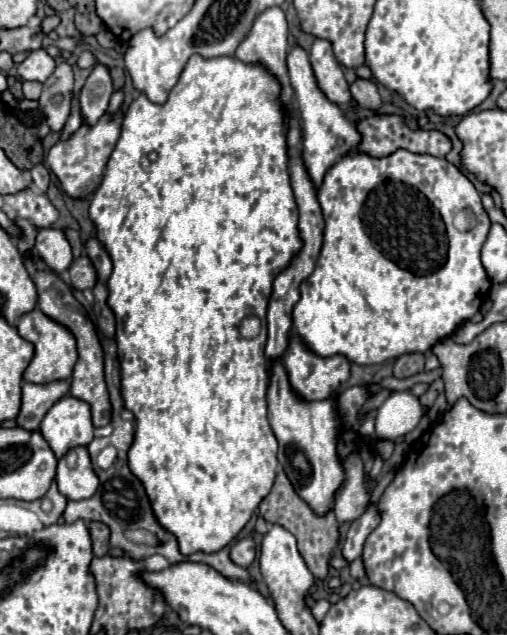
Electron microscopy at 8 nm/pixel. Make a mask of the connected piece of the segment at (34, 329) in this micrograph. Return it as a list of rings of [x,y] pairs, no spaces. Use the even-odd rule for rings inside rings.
[[[34,308],[32,312],[24,314],[18,320],[16,330],[24,340],[34,344],[34,356],[24,372],[26,382],[46,384],[46,382],[56,382],[56,380],[70,380],[78,354],[76,354],[76,340],[68,328],[60,326],[58,322],[52,322],[40,308]]]

